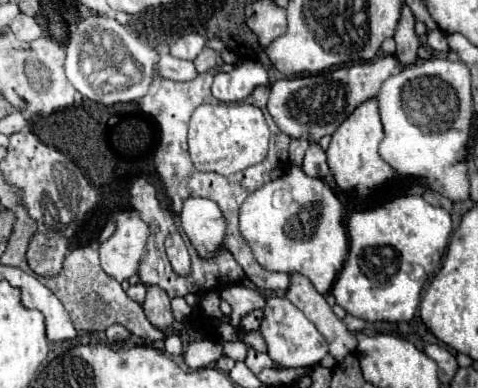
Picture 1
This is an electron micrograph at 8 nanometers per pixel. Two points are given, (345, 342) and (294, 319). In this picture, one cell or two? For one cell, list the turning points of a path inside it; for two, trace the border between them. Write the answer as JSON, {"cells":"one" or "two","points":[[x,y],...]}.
{"cells":"two","points":[[283,293],[316,326],[318,332],[324,336],[329,346],[329,353]]}

